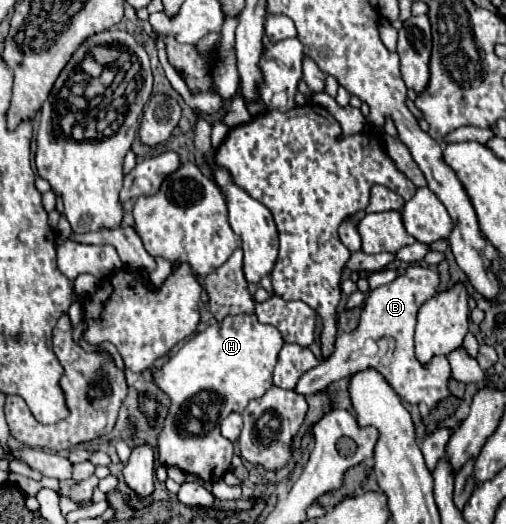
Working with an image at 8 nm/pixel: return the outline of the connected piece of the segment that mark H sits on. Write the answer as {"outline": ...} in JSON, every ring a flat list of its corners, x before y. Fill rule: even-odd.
{"outline":[[255,314,243,316,227,316,223,322,213,322,203,332,197,332,185,346,175,352,163,368,157,368,151,374,153,384,163,390,171,398,171,408,165,416,165,424,157,438,157,454,163,466,175,466,187,474,195,474,205,482,217,482,231,468,231,452,233,444,221,436,219,424,231,412,243,412,249,400,263,396,267,388,273,384,273,368,277,362,277,354,283,348,281,332,275,326,261,324]]}

